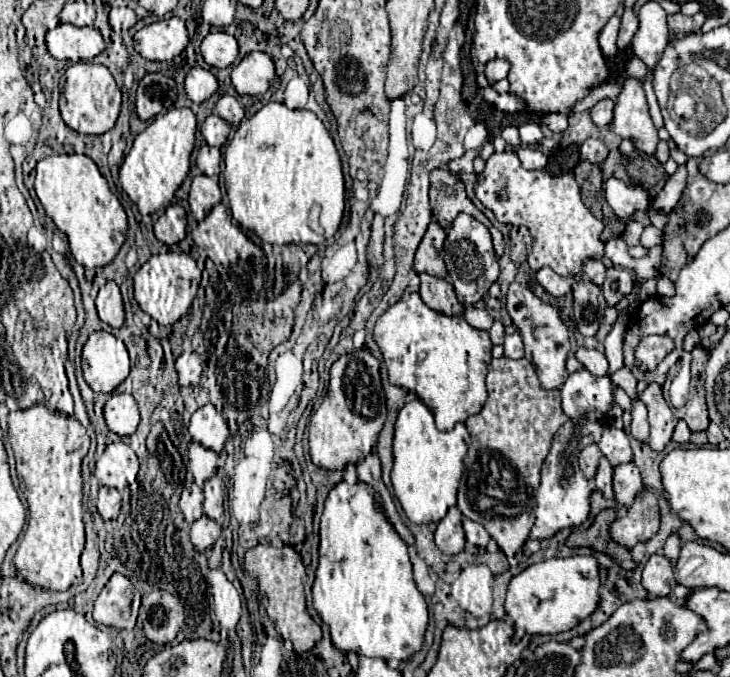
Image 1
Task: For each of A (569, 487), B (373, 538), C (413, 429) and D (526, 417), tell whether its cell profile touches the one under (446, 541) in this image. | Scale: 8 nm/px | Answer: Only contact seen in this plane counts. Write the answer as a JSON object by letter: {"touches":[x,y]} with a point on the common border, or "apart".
{"A":"apart","B":"apart","C":{"touches":[445,515]},"D":{"touches":[459,511]}}

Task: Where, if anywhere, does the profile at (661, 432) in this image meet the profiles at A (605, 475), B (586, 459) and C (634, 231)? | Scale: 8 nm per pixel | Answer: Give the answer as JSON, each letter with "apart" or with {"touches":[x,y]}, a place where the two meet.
{"A":"apart","B":"apart","C":"apart"}

